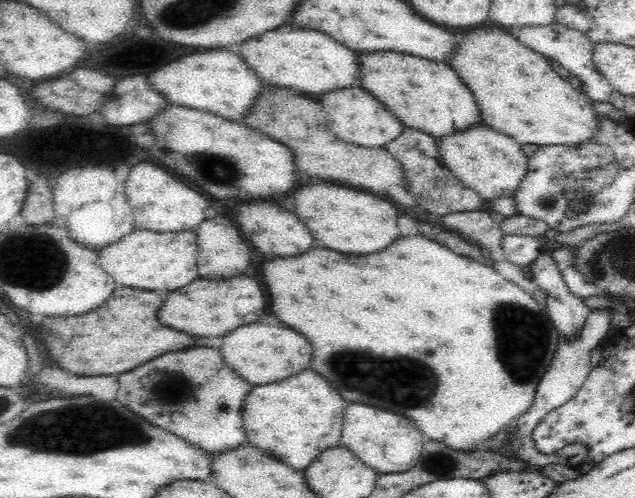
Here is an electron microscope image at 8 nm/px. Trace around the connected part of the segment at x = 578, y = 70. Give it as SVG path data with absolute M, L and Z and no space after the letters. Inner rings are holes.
M553 21L545 26L521 26L518 27L515 36L523 46L535 50L547 59L557 60L569 74L579 78L582 84L582 91L595 102L607 102L609 96L613 94L613 87L597 72L597 67L593 63L593 41L585 36L585 33L567 28L560 22Z

